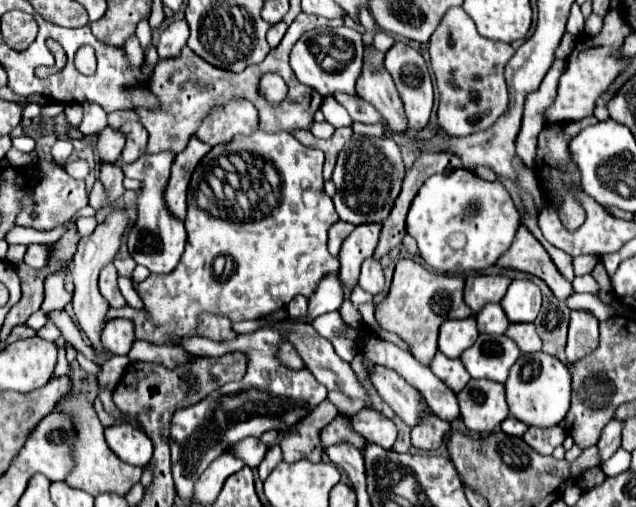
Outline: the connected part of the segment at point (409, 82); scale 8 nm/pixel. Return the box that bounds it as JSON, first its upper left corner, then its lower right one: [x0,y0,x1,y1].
[384,41,434,133]

